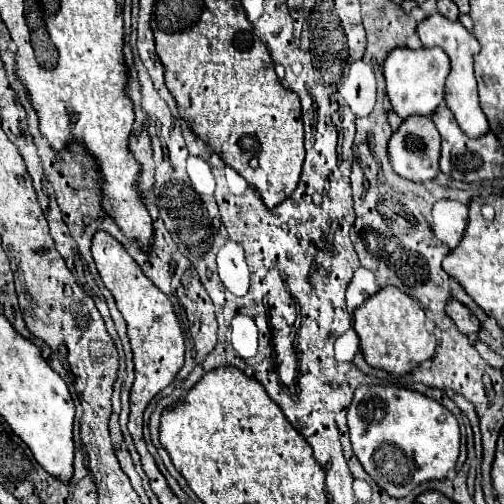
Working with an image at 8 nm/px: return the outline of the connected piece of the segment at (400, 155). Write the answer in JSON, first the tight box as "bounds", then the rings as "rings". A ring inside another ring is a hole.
{"bounds":[390,116,440,182],"rings":[[[410,116],[390,138],[390,160],[394,170],[412,182],[426,182],[438,176],[438,160],[440,160],[440,134],[434,122],[428,116]]]}

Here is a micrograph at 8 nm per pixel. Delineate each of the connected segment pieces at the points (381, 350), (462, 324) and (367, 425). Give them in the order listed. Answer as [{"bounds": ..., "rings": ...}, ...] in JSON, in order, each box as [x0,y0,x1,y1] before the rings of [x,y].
[{"bounds":[354,286,436,376],"rings":[[[384,286],[364,300],[364,304],[354,308],[354,330],[360,336],[360,348],[366,362],[372,368],[386,370],[394,376],[412,372],[436,352],[436,338],[428,328],[424,308],[396,286]]]},{"bounds":[446,298,480,336],"rings":[[[450,298],[450,300],[448,300],[448,304],[446,304],[446,314],[454,320],[454,324],[458,326],[458,330],[460,330],[462,334],[466,334],[466,336],[474,336],[474,334],[478,332],[478,328],[480,328],[478,318],[476,318],[462,302],[458,302],[456,298]]]},{"bounds":[348,384,460,498],"rings":[[[394,384],[360,386],[348,410],[354,454],[364,470],[390,496],[402,498],[426,480],[442,480],[456,466],[460,426],[456,416],[436,400]]]}]

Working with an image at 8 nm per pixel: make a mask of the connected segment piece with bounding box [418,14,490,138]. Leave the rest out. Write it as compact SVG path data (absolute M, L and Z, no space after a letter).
M434 14L434 16L424 18L418 24L418 36L422 40L422 46L426 46L426 48L440 46L452 62L452 70L450 70L450 76L446 80L446 106L454 112L458 126L470 138L478 138L478 136L486 134L490 130L490 124L488 124L488 120L480 108L480 102L478 102L478 86L476 86L476 78L474 78L474 68L472 68L472 58L474 58L474 54L480 52L478 40L460 22L450 22L442 14Z

